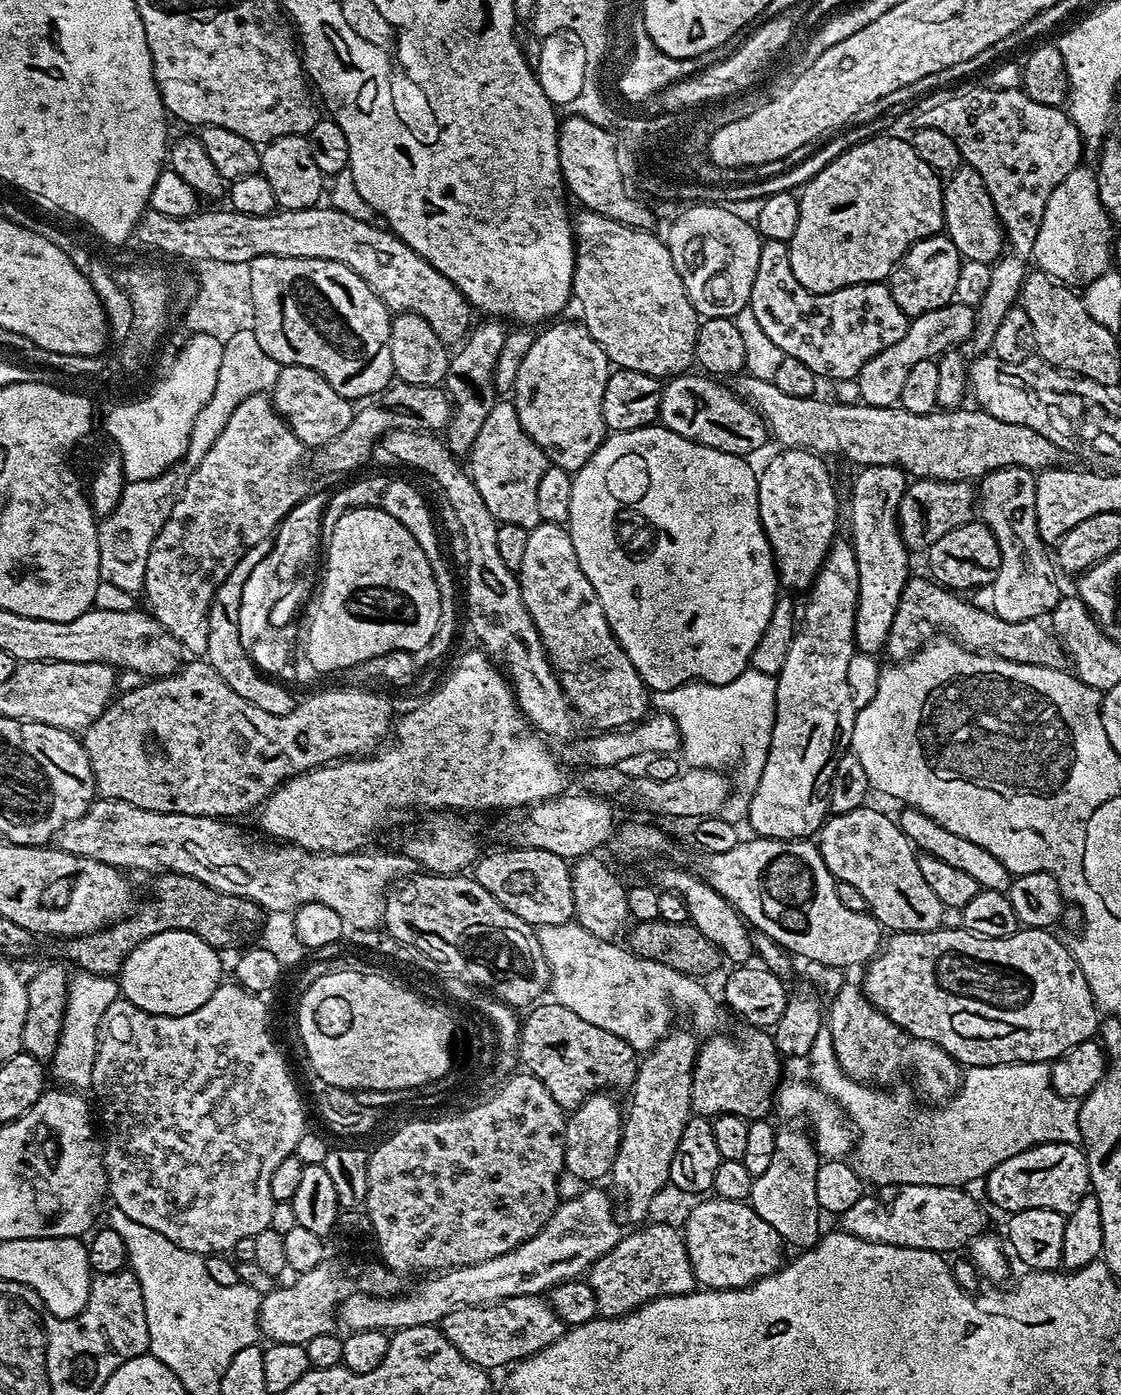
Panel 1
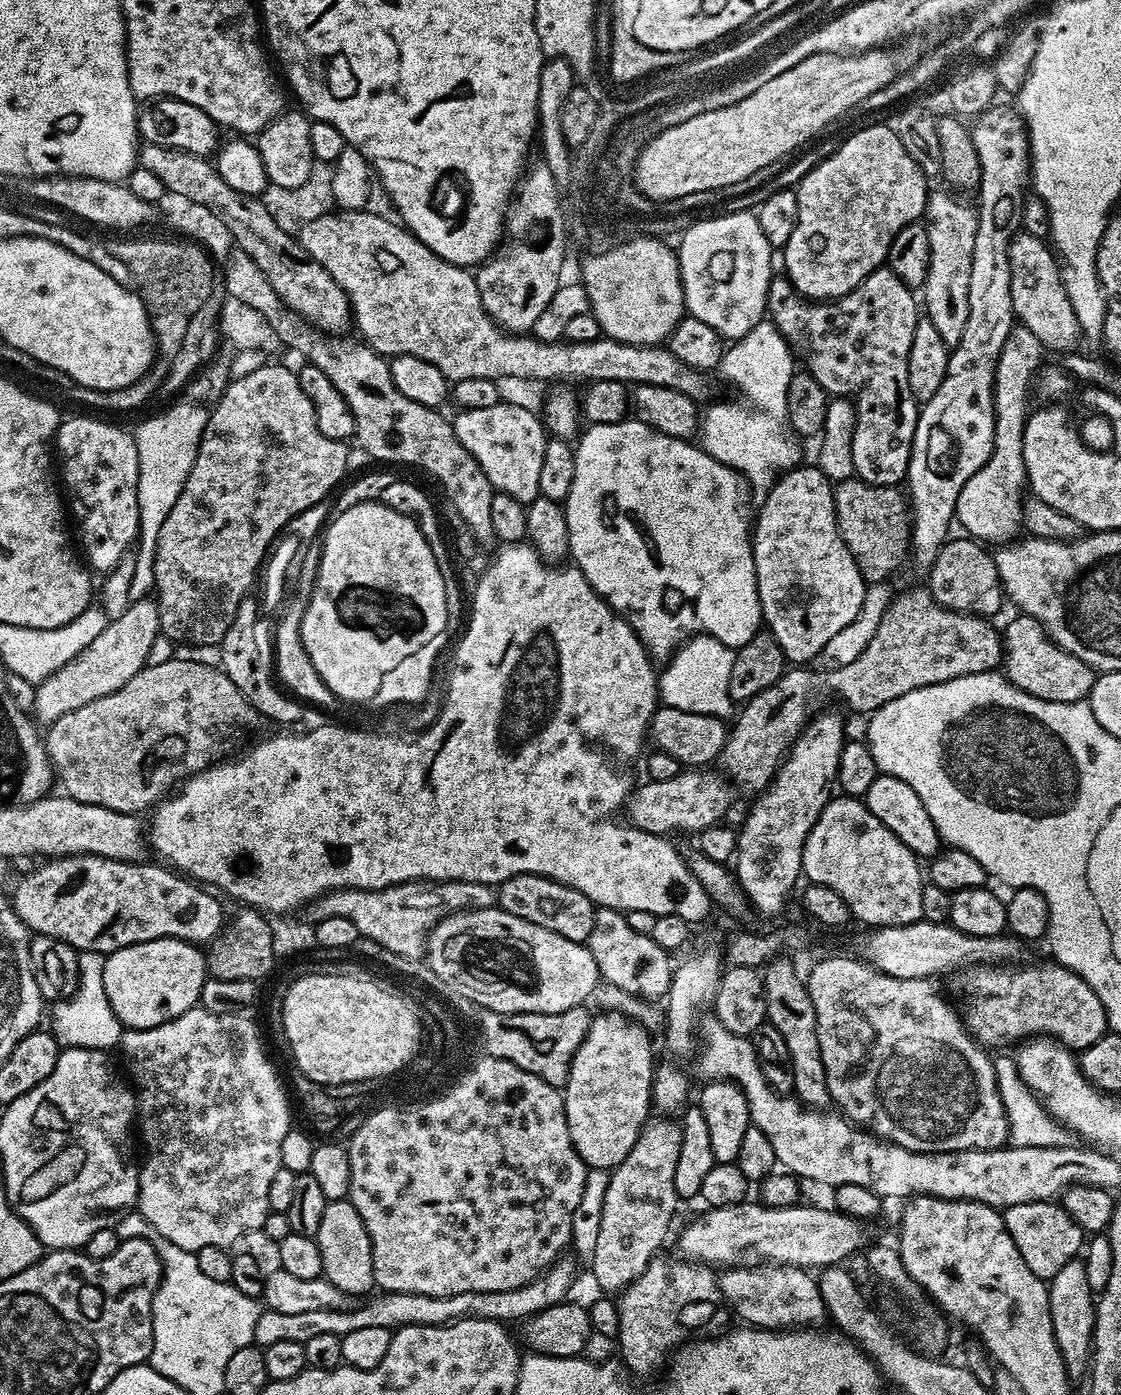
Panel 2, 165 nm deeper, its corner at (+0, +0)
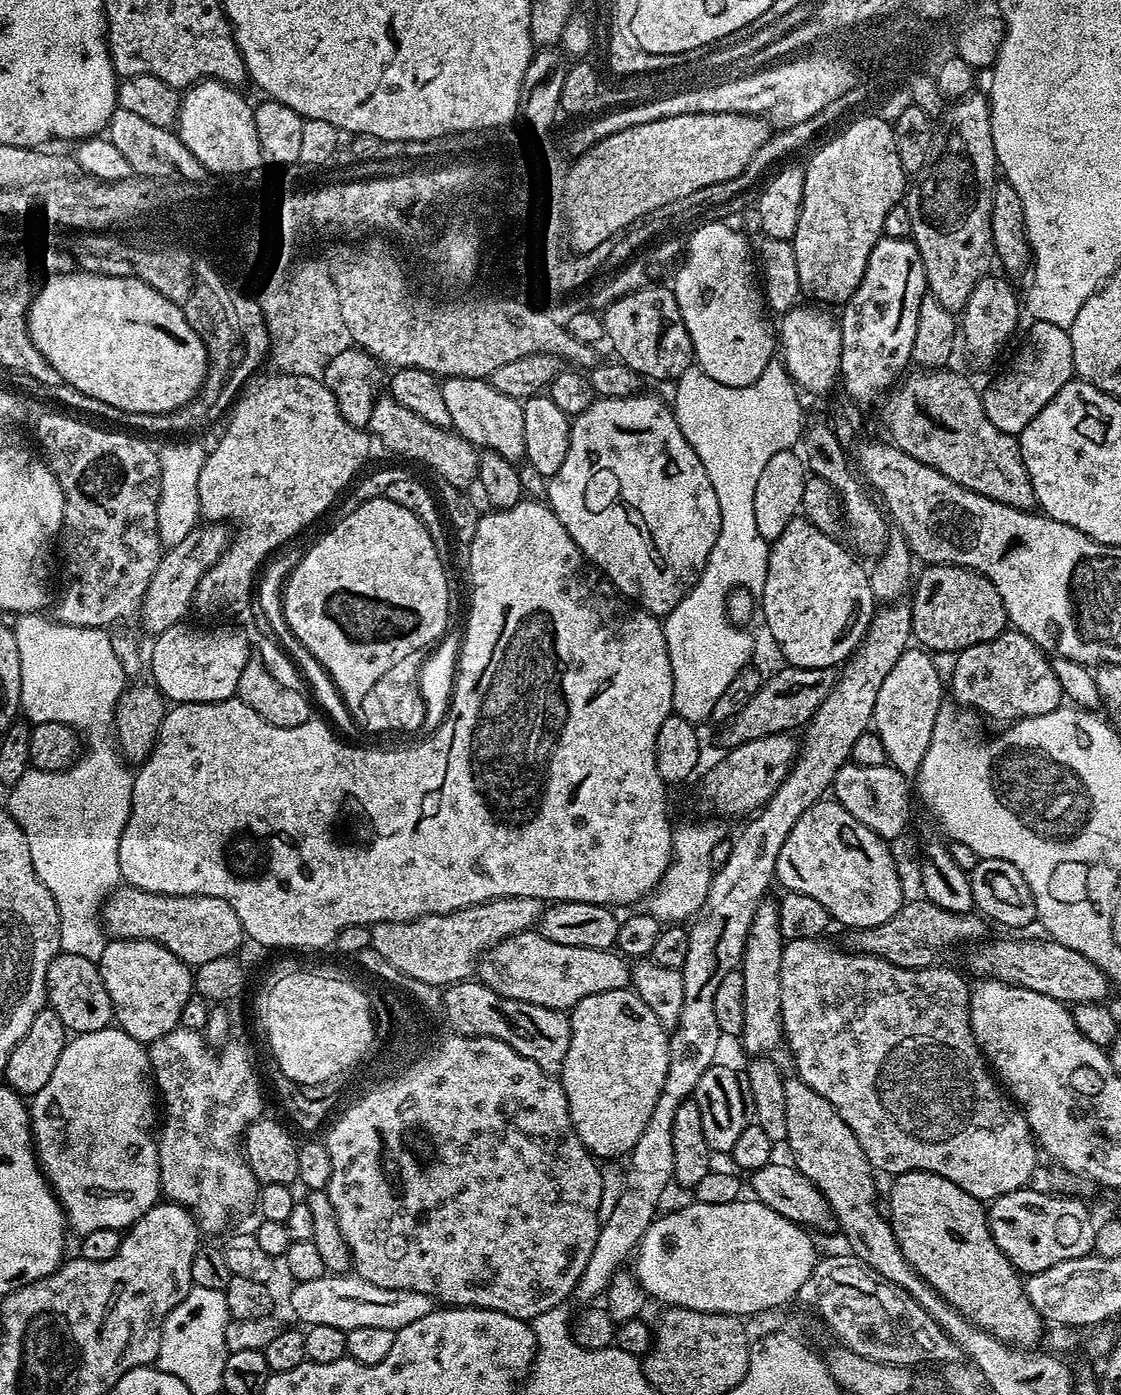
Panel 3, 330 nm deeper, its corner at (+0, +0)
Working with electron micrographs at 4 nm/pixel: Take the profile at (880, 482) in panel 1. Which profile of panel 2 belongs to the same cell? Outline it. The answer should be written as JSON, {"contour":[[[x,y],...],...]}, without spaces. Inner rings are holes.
{"contour":[[[881,266],[854,290],[835,302],[809,302],[801,298],[786,276],[776,276],[767,290],[767,315],[789,345],[808,339],[807,371],[828,392],[829,397],[850,398],[856,407],[857,425],[853,434],[853,470],[855,479],[865,480],[873,488],[891,488],[907,477],[914,442],[918,401],[910,394],[908,359],[910,342],[918,319],[918,300],[891,268]]]}

